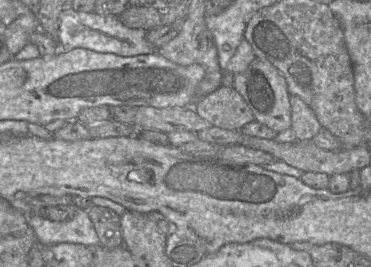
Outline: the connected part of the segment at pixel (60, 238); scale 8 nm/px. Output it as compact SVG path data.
M76 208L75 215L67 221L52 221L35 214L25 214L37 241L42 246L73 243L94 247L100 243L88 212Z

